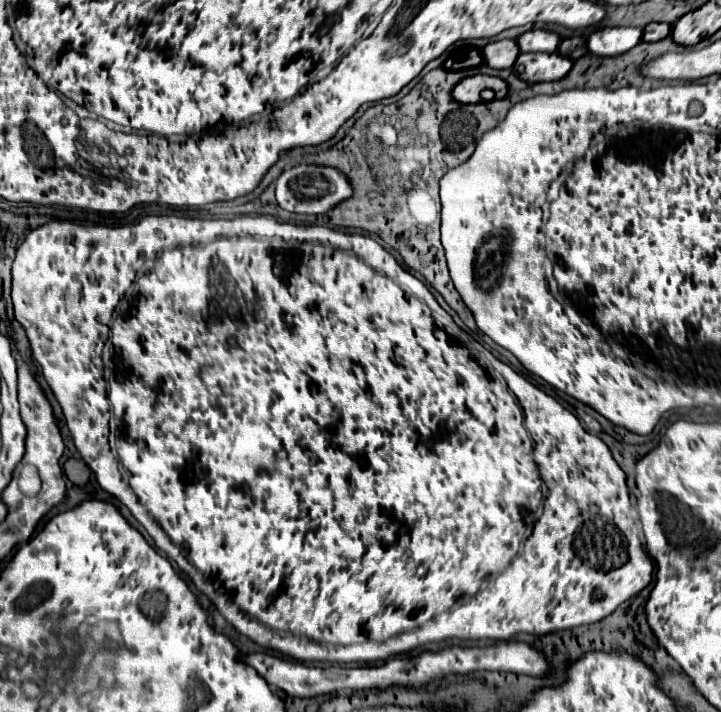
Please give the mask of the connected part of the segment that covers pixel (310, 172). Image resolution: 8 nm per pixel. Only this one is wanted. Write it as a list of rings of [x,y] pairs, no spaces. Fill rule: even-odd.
[[[300,164],[290,170],[284,170],[276,180],[276,200],[288,212],[298,214],[322,214],[338,206],[340,202],[352,198],[354,188],[350,178],[334,166],[316,166],[316,164]]]

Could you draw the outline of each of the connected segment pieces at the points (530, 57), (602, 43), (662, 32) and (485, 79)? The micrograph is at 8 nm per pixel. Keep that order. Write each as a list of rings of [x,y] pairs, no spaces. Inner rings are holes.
[[[520,54],[514,70],[526,82],[548,82],[564,78],[572,64],[570,58],[560,54]]]
[[[602,28],[590,34],[588,50],[596,56],[620,56],[642,42],[642,28]]]
[[[648,24],[644,28],[644,42],[658,42],[662,38],[668,38],[672,34],[670,24]]]
[[[470,76],[464,78],[460,84],[454,88],[454,98],[458,102],[480,102],[480,92],[484,88],[492,88],[496,92],[496,98],[504,98],[508,94],[508,84],[506,80],[498,76]]]

